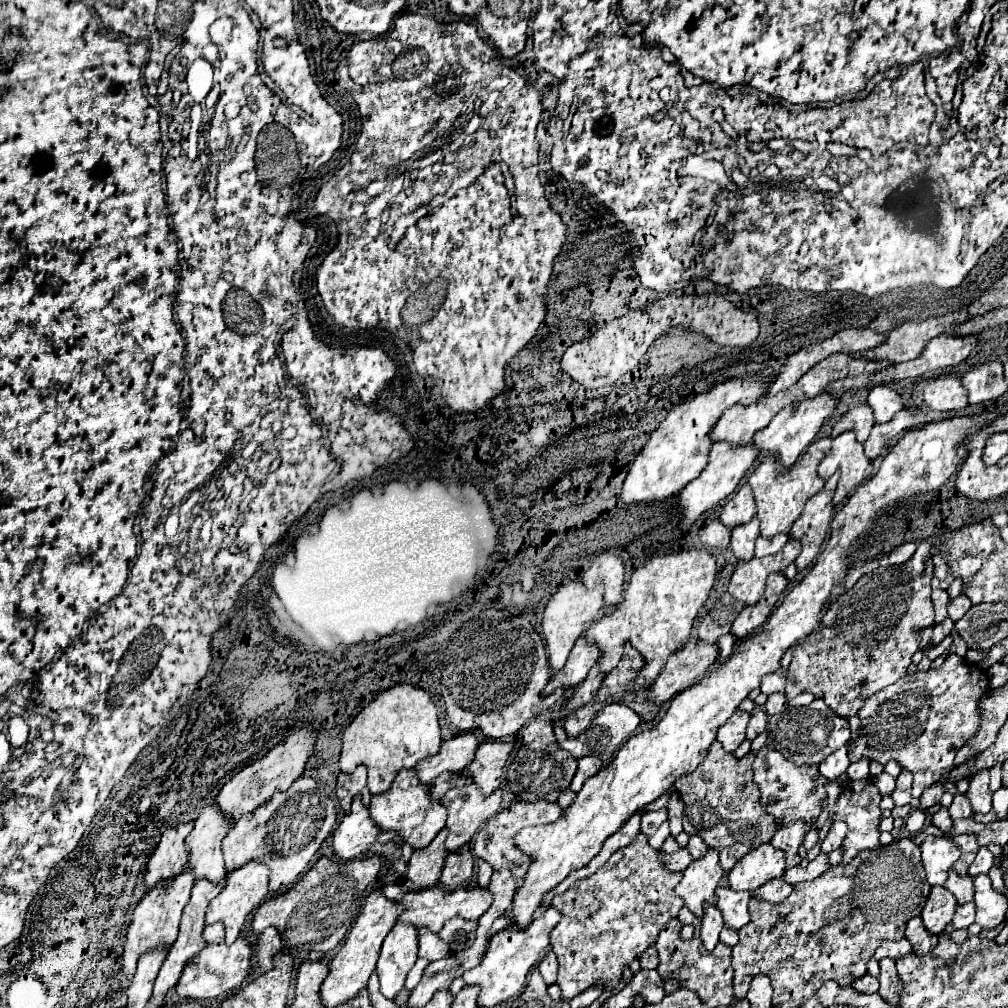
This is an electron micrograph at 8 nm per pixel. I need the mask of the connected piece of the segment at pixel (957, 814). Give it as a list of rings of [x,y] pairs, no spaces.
[[[956,793],[956,795],[954,795],[954,801],[952,801],[952,805],[950,805],[948,811],[950,811],[952,821],[966,819],[966,817],[972,815],[972,807],[968,805],[968,801],[966,801],[966,797],[964,797],[962,793]]]

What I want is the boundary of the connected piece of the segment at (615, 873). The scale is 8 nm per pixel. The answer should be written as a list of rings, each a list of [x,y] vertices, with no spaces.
[[[640,833],[640,837],[628,847],[612,853],[612,857],[596,873],[576,881],[568,891],[552,899],[552,907],[562,913],[560,923],[550,933],[550,945],[558,957],[556,985],[562,989],[562,1001],[570,1001],[598,981],[604,981],[608,987],[614,987],[622,977],[622,969],[628,967],[630,961],[638,959],[646,947],[656,943],[656,933],[662,929],[662,925],[678,917],[684,903],[674,893],[674,887],[680,883],[682,871],[668,871],[660,857],[662,853],[650,847],[648,837]]]

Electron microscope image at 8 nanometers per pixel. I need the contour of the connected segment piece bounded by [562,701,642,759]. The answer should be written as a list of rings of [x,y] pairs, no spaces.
[[[608,703],[596,713],[592,725],[584,733],[568,739],[562,747],[576,759],[586,755],[612,759],[612,755],[628,741],[641,721],[626,703]]]

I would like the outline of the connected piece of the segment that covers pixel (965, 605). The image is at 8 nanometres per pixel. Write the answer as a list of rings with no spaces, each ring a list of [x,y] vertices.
[[[962,593],[962,595],[958,595],[958,597],[954,597],[952,601],[950,601],[950,605],[948,605],[948,615],[954,619],[954,621],[958,621],[958,619],[962,619],[964,617],[964,613],[970,609],[970,599]]]

